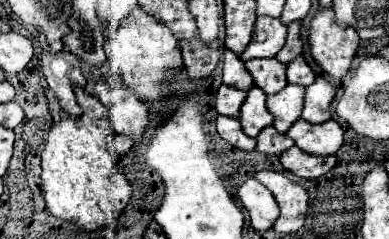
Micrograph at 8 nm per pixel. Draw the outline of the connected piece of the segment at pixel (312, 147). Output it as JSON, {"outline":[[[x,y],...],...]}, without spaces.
{"outline":[[[303,119],[293,123],[287,135],[295,141],[295,145],[311,155],[333,155],[343,143],[343,131],[337,121],[327,121],[321,125],[311,125]]]}

